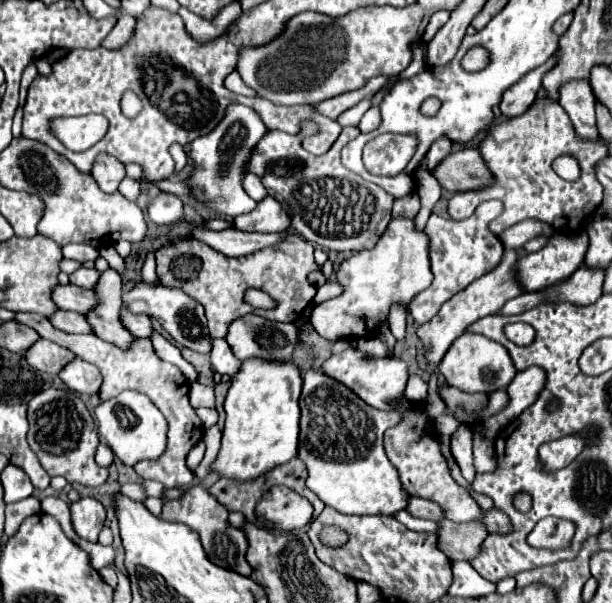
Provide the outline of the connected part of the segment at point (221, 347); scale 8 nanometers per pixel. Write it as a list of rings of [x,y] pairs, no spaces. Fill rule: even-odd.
[[[224,338],[220,340],[214,340],[212,342],[212,354],[210,354],[210,360],[212,360],[212,368],[218,372],[218,374],[228,374],[228,376],[234,376],[242,362],[232,354],[228,342],[224,342]]]

